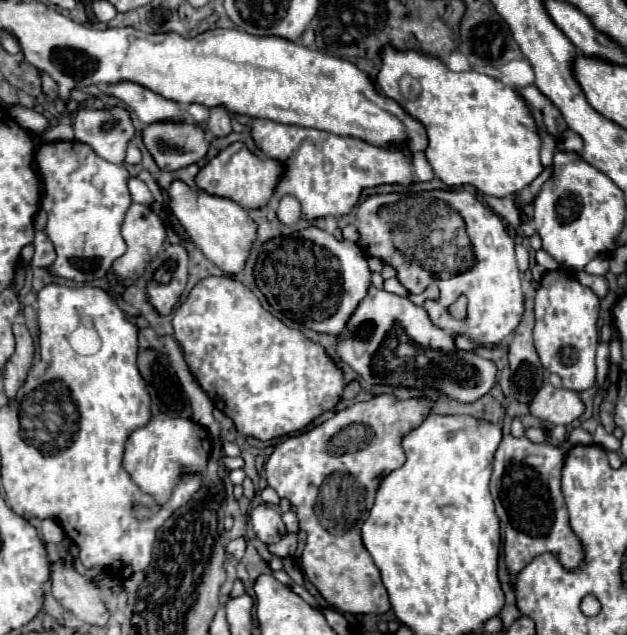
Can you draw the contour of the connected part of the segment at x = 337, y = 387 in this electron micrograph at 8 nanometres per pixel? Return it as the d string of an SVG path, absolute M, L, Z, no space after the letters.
M209 276L209 278L201 280L201 282L189 292L187 300L175 310L175 314L173 314L173 330L175 330L175 340L181 344L181 348L183 348L183 344L185 344L185 362L187 362L191 374L193 374L195 380L201 384L201 388L207 392L207 396L215 402L215 406L217 406L221 412L225 412L225 414L235 422L237 430L239 430L243 436L253 436L253 438L259 438L259 440L273 440L273 438L279 438L279 436L285 436L285 434L291 434L291 432L299 432L299 430L303 430L313 418L317 418L319 414L323 414L323 412L327 412L327 410L333 410L335 404L337 404L339 398L341 398L343 388L345 388L341 370L335 366L335 362L333 362L331 358L327 358L325 350L323 350L319 344L315 344L315 342L311 342L309 338L305 338L305 334L299 332L298 329L287 328L281 320L277 320L271 312L267 312L267 310L259 304L257 296L255 296L249 288L245 288L241 282L233 280L231 276Z

